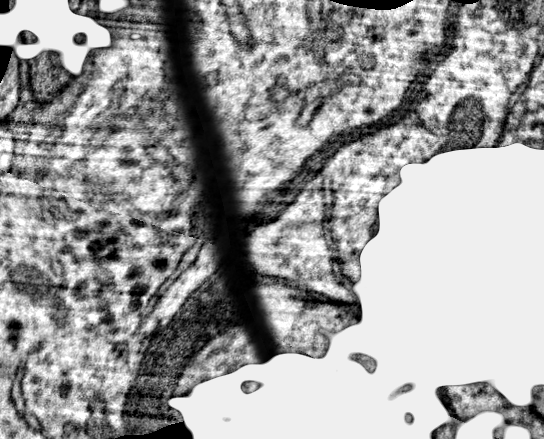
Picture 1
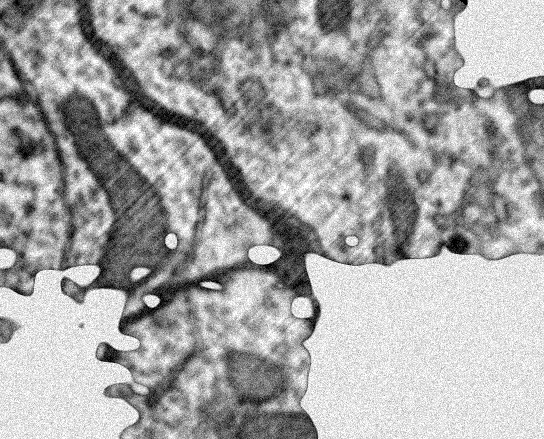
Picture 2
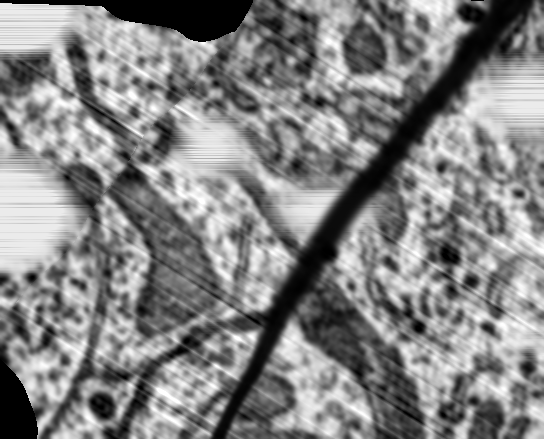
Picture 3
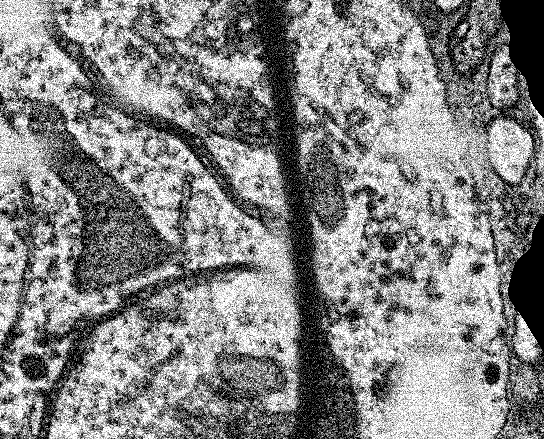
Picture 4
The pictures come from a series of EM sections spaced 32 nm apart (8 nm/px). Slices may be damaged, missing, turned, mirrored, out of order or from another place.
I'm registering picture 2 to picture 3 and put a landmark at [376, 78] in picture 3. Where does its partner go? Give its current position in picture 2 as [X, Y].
[342, 38]

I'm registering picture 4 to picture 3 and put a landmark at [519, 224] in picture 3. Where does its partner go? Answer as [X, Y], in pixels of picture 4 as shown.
[459, 211]

